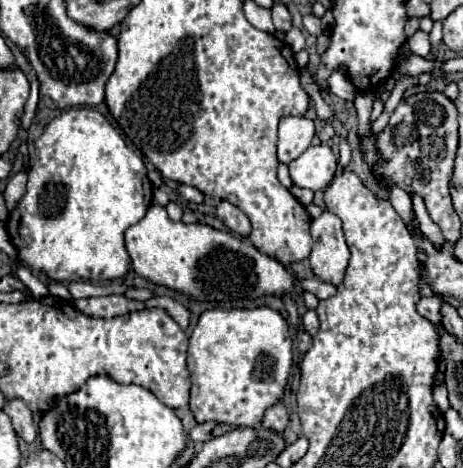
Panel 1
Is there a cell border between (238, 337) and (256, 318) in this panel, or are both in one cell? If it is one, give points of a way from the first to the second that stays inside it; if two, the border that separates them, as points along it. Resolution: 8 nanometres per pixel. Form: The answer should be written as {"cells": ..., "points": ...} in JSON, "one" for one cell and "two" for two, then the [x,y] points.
{"cells":"one","points":[[249,321]]}

